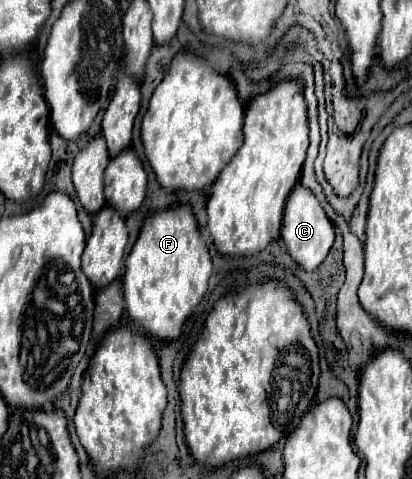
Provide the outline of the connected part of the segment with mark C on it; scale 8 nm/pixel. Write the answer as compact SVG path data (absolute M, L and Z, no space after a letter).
M296 184L294 190L288 196L286 208L284 208L284 218L282 218L282 230L280 230L280 238L284 240L288 254L304 268L304 270L314 270L322 264L322 260L326 258L328 250L334 244L334 226L328 220L326 212L322 210L320 202L316 200L316 196L304 188L302 184Z

